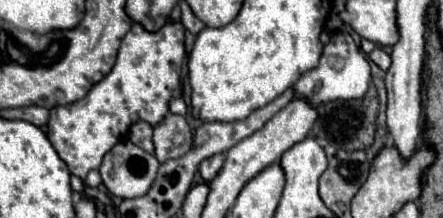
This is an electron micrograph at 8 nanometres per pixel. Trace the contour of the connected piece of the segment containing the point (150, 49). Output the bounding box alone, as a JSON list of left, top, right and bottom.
[48,22,184,180]

